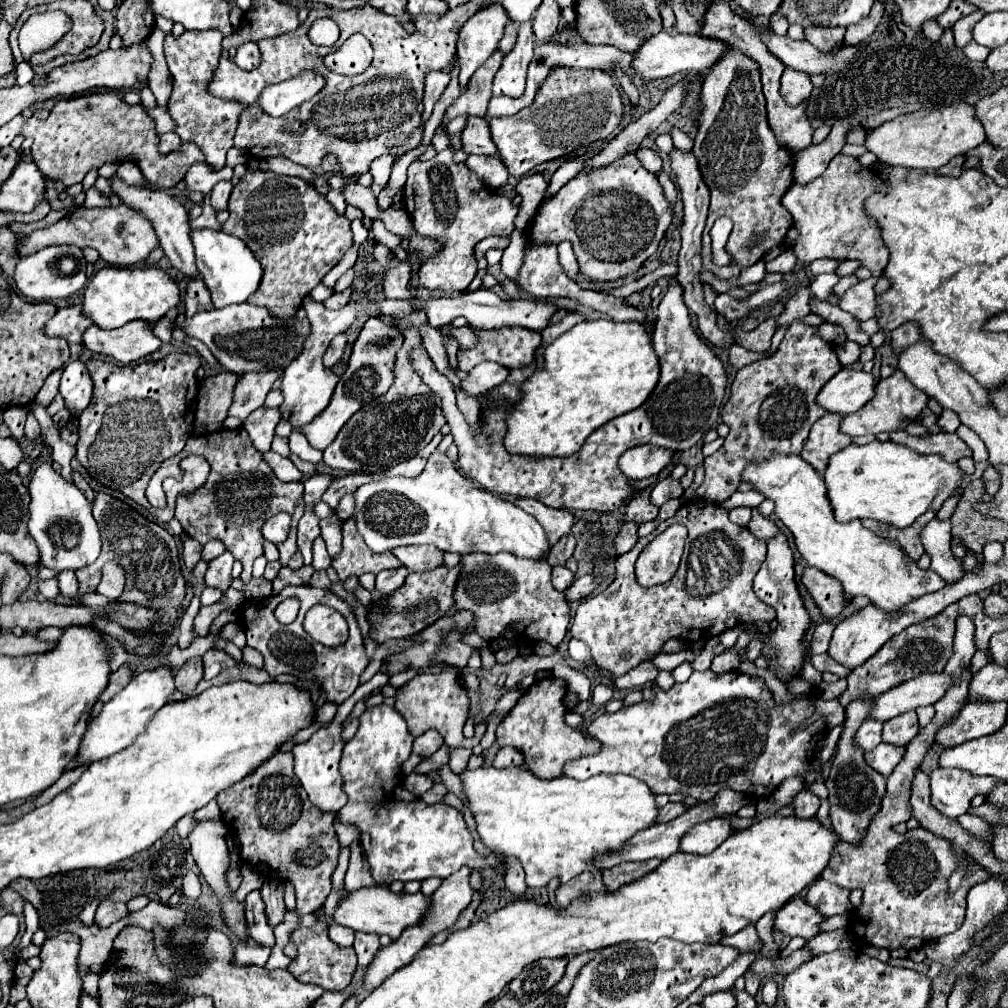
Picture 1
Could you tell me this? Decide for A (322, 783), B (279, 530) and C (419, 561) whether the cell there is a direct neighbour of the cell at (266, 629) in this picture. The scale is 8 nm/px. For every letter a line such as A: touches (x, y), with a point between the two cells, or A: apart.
A: touches (349, 696)
B: apart
C: apart

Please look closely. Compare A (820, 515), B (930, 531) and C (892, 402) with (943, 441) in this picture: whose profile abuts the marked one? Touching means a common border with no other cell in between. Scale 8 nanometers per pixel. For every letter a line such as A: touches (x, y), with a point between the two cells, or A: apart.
A: apart
B: apart
C: touches (896, 430)

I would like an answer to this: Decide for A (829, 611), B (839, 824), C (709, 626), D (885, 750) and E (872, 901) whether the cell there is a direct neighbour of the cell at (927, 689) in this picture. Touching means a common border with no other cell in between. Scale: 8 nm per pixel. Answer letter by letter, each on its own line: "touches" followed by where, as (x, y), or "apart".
A: apart
B: touches (870, 709)
C: apart
D: apart
E: touches (949, 687)

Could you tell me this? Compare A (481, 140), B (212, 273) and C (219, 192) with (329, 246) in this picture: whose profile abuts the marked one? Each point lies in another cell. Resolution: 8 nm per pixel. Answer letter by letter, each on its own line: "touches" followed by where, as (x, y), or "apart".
A: apart
B: touches (254, 257)
C: touches (229, 197)

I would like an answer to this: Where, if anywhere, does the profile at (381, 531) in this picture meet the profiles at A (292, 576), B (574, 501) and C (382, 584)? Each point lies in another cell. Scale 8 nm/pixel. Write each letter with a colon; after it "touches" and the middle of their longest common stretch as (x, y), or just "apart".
A: apart
B: touches (477, 482)
C: apart

